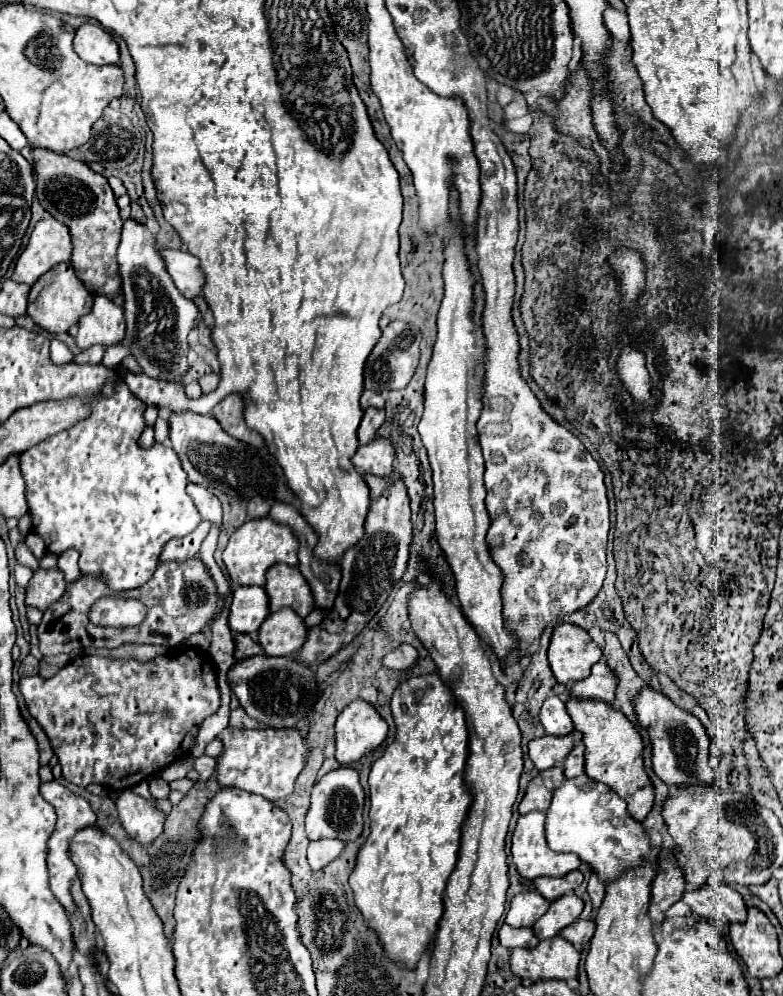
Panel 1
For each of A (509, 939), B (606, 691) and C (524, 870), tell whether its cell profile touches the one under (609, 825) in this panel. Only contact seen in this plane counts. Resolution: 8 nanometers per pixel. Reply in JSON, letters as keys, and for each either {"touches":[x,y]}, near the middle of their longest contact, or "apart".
{"A":"apart","B":"apart","C":{"touches":[551,848]}}

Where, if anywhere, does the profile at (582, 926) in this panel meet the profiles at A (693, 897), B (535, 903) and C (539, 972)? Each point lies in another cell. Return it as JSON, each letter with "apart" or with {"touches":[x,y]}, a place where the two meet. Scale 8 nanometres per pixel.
{"A":"apart","B":"apart","C":{"touches":[569,941]}}

